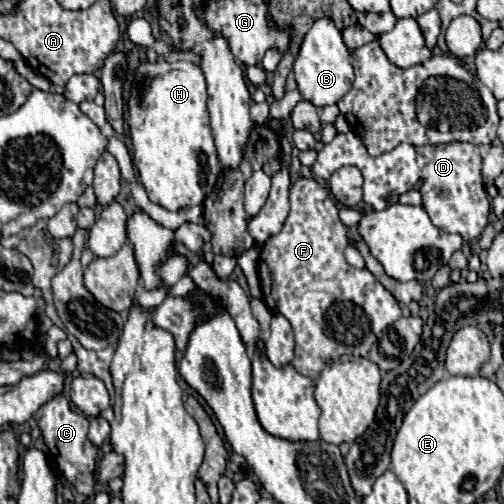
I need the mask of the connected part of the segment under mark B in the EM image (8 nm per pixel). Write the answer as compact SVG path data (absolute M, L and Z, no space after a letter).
M321 18L317 20L311 30L307 32L299 56L293 64L297 88L305 100L309 100L313 106L323 108L329 104L337 104L345 92L349 92L353 84L353 66L349 62L349 50L341 40L341 32L335 28L333 20Z

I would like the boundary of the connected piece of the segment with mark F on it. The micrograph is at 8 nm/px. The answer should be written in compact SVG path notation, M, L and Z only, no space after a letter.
M301 178L291 186L289 200L291 212L285 220L283 230L277 236L269 238L261 250L259 280L263 300L269 306L269 310L273 314L283 314L293 326L297 346L291 366L299 374L317 380L323 366L329 360L335 360L337 356L353 354L367 358L377 334L401 318L401 308L391 296L391 292L387 292L369 270L357 270L351 264L347 264L343 254L347 246L347 230L337 216L335 202L329 198L329 192L319 182L315 182L313 178Z

